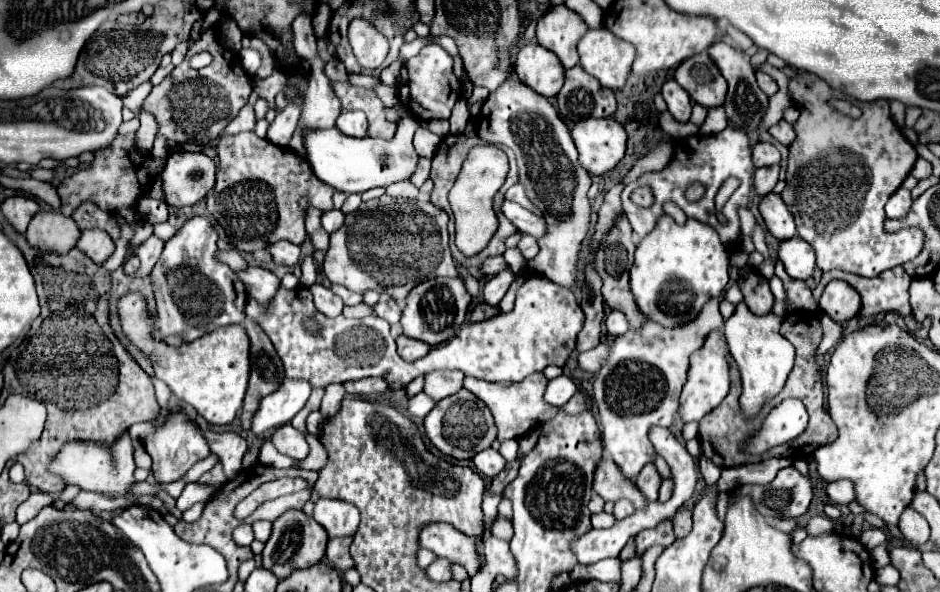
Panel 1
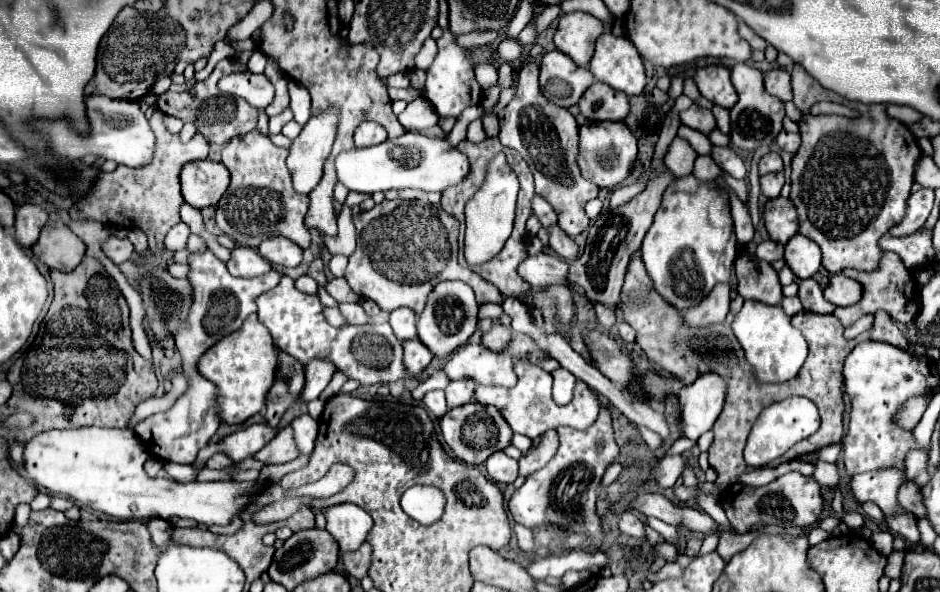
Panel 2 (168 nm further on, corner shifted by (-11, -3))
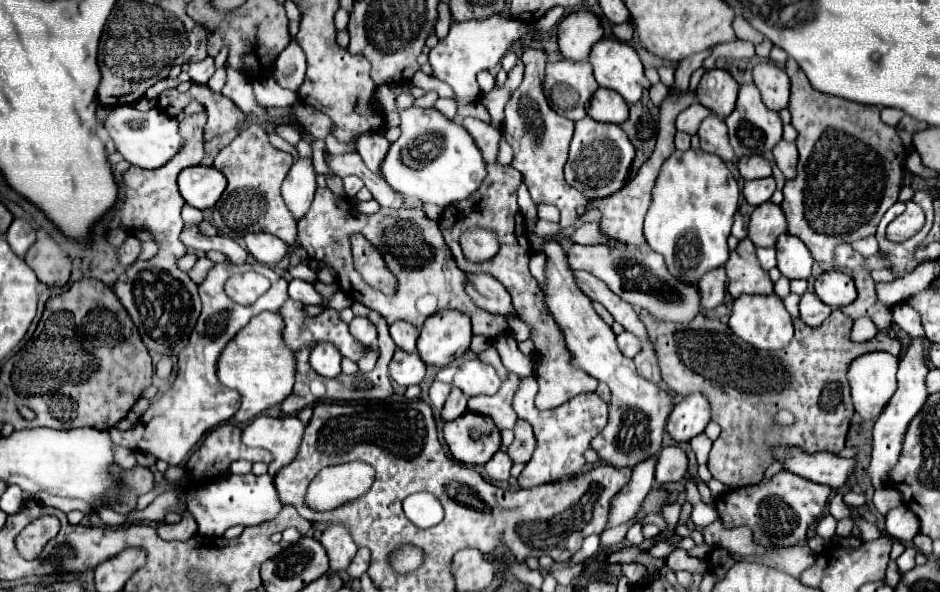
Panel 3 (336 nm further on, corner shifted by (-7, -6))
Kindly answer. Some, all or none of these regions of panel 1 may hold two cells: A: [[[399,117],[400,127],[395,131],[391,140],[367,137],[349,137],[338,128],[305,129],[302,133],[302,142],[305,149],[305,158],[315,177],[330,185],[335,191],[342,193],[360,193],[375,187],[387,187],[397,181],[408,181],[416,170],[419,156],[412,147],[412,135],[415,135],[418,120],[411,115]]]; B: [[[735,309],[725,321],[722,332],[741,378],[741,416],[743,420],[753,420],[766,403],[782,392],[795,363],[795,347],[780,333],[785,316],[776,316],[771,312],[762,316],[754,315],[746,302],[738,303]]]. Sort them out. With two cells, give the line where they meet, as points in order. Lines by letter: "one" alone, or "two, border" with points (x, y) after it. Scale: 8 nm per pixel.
A: one
B: one

